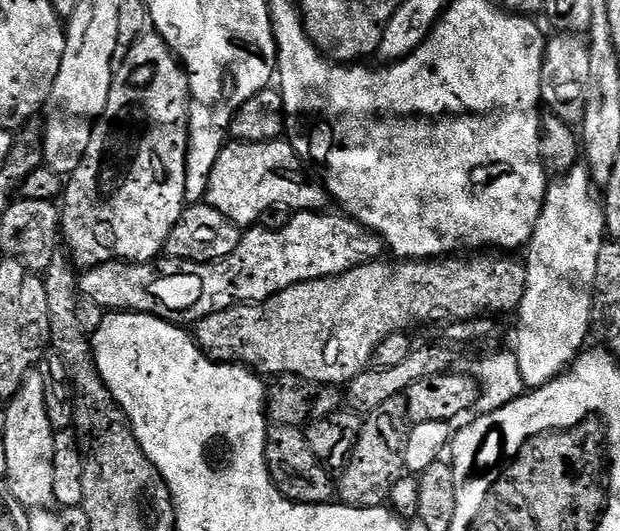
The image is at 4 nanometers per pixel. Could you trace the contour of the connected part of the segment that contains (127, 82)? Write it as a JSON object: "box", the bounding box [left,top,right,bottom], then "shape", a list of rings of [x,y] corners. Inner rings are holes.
{"box":[60,32,190,267],"shape":[[[146,32],[132,45],[127,59],[116,67],[114,83],[108,92],[108,104],[104,112],[94,122],[94,131],[88,140],[88,152],[84,152],[84,160],[80,160],[77,173],[86,174],[82,182],[67,181],[64,186],[64,197],[60,202],[60,234],[64,239],[65,249],[79,267],[99,266],[101,262],[149,262],[161,255],[166,249],[166,241],[180,220],[186,201],[186,145],[190,131],[190,76],[186,73],[177,54],[156,32]]]}

